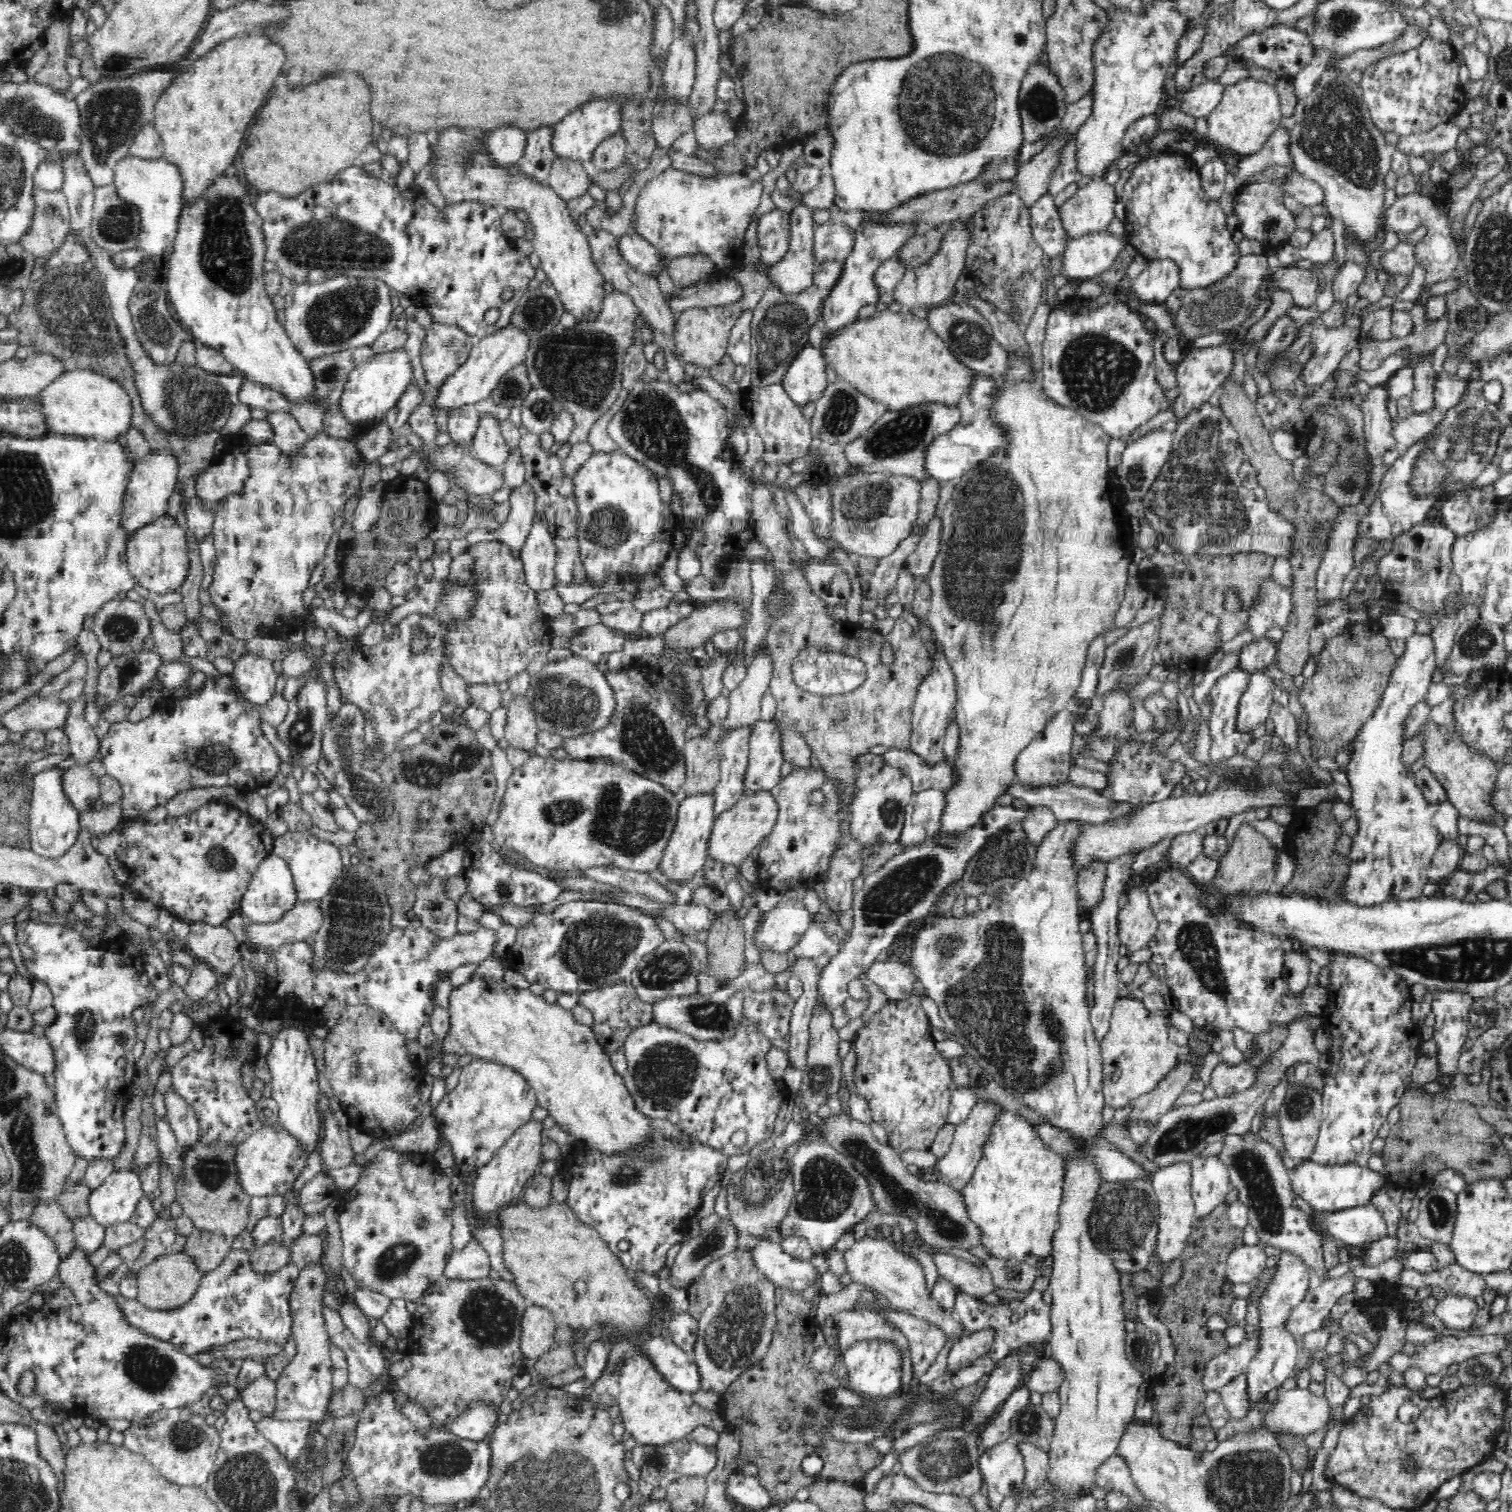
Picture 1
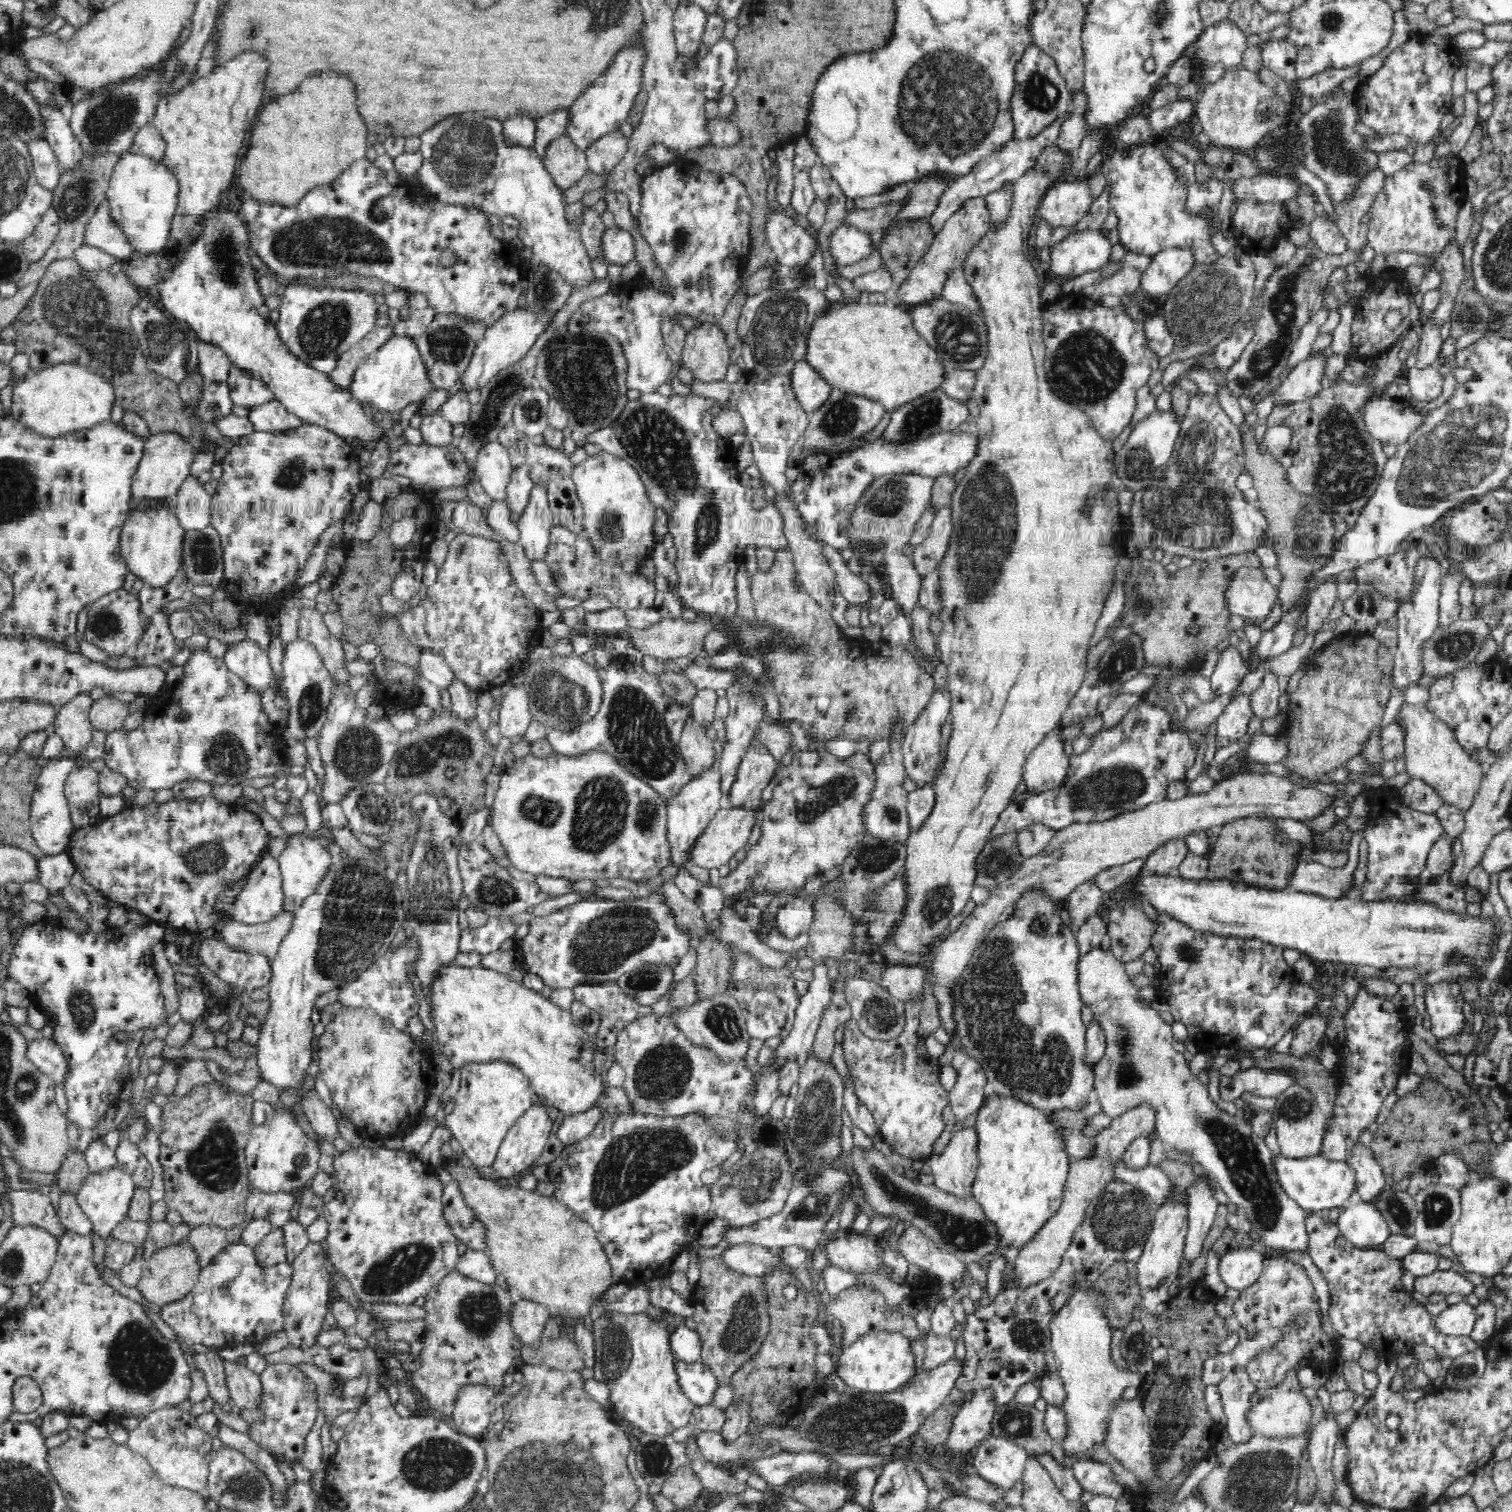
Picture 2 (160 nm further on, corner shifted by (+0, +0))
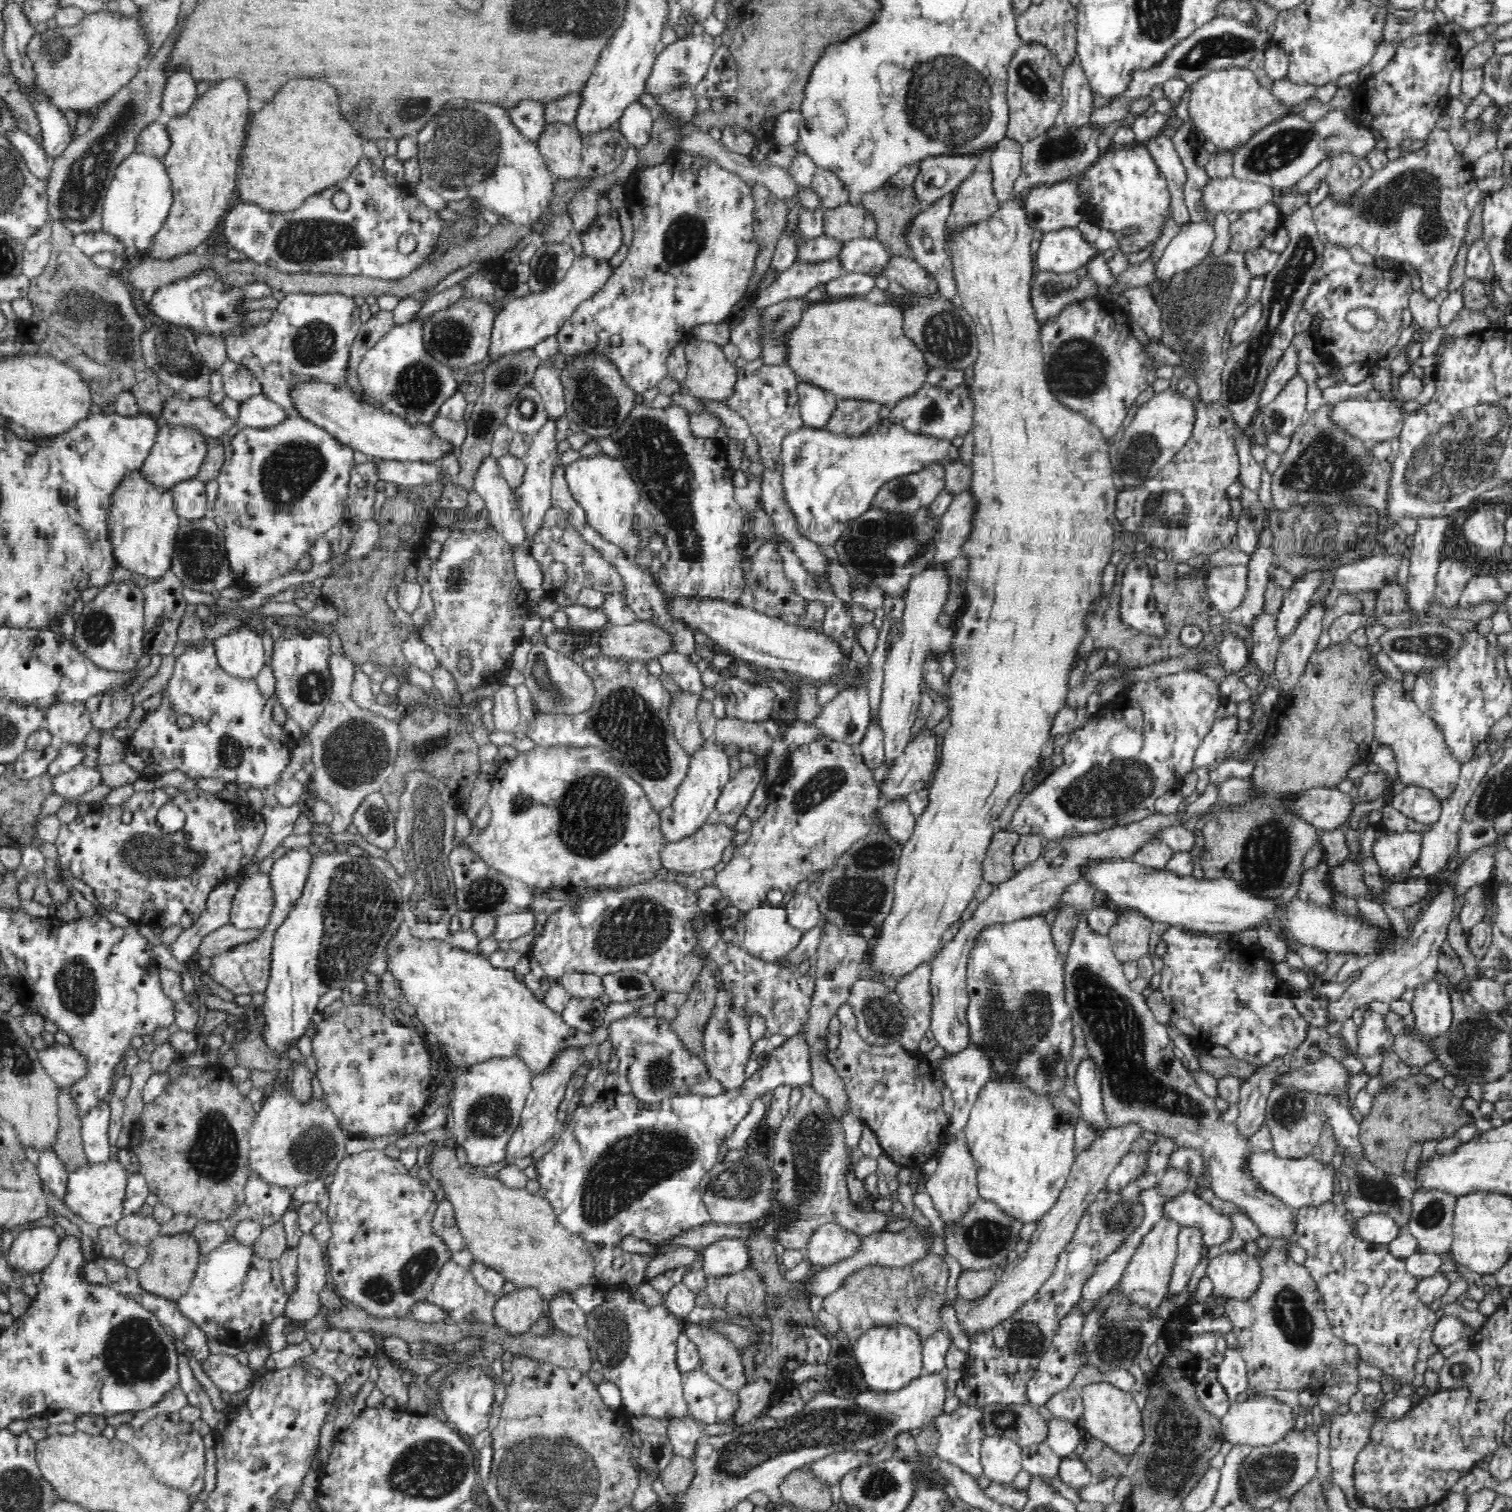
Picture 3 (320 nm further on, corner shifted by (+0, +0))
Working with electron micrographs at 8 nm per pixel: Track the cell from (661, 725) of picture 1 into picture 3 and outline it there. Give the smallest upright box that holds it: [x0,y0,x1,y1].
[528,653,690,811]

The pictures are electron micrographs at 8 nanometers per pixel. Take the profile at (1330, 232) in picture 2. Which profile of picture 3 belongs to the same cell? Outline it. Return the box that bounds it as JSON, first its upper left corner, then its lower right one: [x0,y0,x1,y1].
[1312,127,1486,300]

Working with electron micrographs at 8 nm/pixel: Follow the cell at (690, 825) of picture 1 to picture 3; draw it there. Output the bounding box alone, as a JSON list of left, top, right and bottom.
[661,740,729,843]

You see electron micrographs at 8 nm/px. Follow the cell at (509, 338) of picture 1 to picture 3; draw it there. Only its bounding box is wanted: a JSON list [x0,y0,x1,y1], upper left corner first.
[487,257,614,365]

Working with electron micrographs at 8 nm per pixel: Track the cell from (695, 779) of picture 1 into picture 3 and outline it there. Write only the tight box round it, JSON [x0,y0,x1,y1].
[668,691,708,756]

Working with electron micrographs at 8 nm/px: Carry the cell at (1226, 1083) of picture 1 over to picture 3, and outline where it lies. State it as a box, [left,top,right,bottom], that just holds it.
[1273,1057,1364,1125]

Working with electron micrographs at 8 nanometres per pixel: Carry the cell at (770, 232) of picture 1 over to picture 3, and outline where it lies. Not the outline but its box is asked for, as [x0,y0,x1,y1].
[785,203,841,264]

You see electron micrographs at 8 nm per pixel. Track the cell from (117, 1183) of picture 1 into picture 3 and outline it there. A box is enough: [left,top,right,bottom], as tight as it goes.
[64,1158,129,1227]

